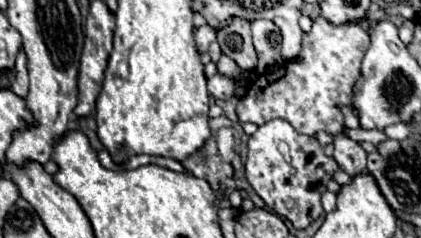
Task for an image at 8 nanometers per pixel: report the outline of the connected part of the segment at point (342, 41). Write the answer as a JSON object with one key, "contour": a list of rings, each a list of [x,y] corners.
{"contour":[[[322,16],[314,18],[312,30],[304,34],[298,58],[288,60],[278,70],[278,78],[268,78],[266,82],[256,80],[254,84],[258,90],[250,86],[238,100],[236,114],[240,122],[262,126],[272,118],[286,118],[294,130],[306,136],[316,136],[318,132],[328,132],[332,136],[342,134],[344,114],[340,108],[348,106],[356,114],[356,108],[352,106],[352,82],[360,78],[360,58],[364,58],[364,50],[368,50],[370,26],[372,22],[368,18],[340,26],[332,26],[332,22]]]}

